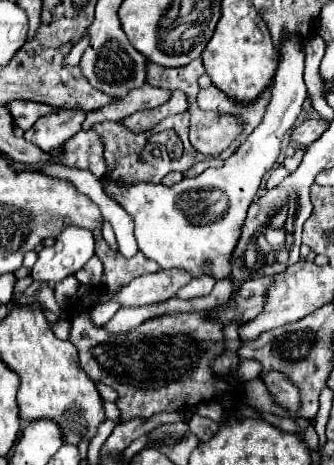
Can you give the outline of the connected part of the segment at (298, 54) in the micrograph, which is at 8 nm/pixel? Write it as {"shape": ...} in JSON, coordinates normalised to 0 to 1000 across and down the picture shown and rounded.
{"shape":[[[859,73],[841,95],[835,146],[811,185],[811,215],[787,262],[740,292],[698,335],[671,346],[662,361],[626,361],[584,383],[548,383],[512,404],[488,396],[404,396],[368,404],[308,383],[314,413],[392,456],[416,538],[446,559],[464,559],[488,581],[554,581],[578,598],[692,598],[692,546],[716,520],[746,439],[775,409],[781,383],[817,361],[829,335],[841,331],[841,305],[883,271],[901,245],[901,224],[919,206],[919,185],[907,176],[907,86],[889,73]]]}

